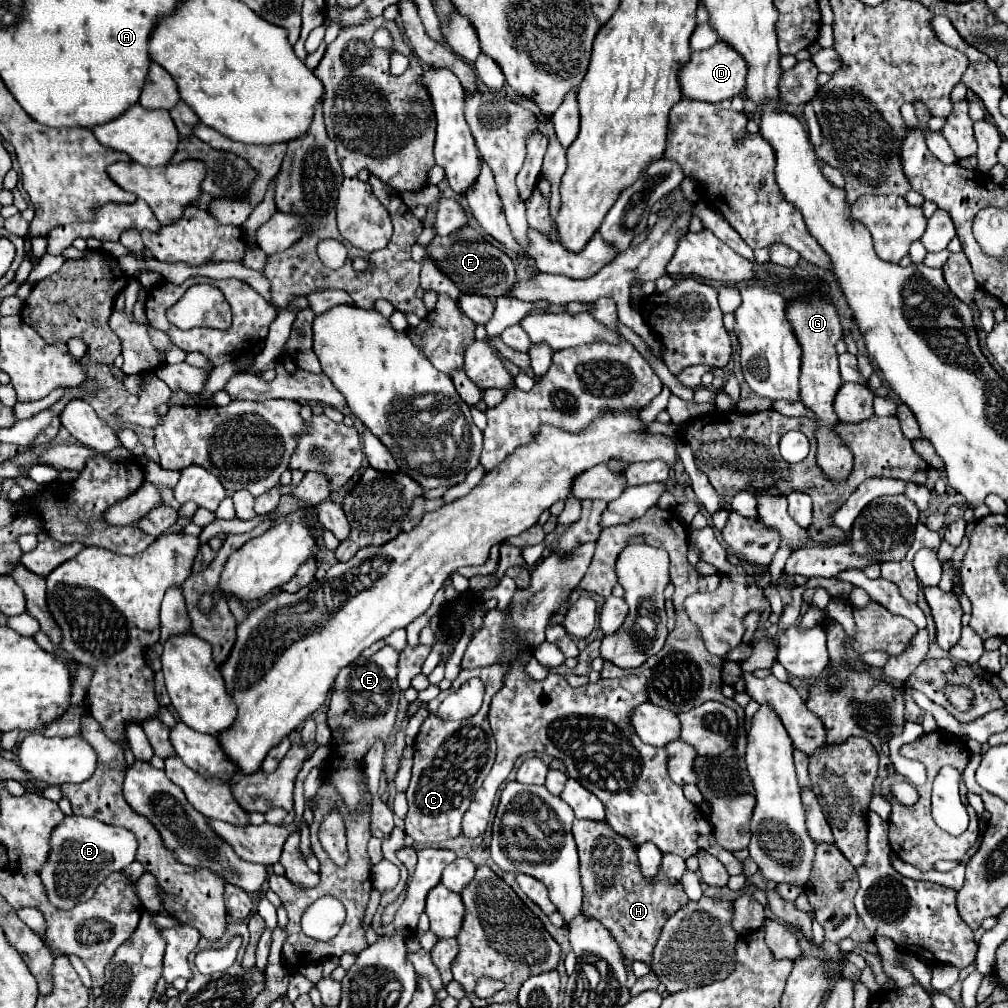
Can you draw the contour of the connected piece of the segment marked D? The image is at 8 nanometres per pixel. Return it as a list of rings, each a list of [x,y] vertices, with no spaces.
[[[715,43],[711,49],[695,51],[691,59],[679,69],[681,93],[687,99],[697,99],[705,103],[721,103],[743,93],[745,87],[745,63],[737,51],[725,47],[725,43]]]

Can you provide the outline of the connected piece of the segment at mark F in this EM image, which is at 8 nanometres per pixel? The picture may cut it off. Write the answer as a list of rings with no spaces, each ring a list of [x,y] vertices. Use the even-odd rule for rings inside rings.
[[[465,227],[461,231],[455,231],[447,237],[435,237],[431,245],[427,245],[427,253],[439,263],[439,269],[447,273],[461,291],[487,295],[487,297],[499,297],[507,295],[511,287],[517,281],[515,265],[507,253],[491,245],[487,239],[483,239],[473,227]]]

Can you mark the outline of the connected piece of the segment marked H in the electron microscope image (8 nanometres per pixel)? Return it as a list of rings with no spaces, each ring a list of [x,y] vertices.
[[[575,819],[573,837],[581,863],[583,913],[603,923],[629,961],[643,961],[645,965],[651,965],[653,949],[665,921],[689,901],[681,881],[669,881],[663,869],[659,869],[655,879],[649,881],[641,871],[637,847],[631,839],[615,833],[605,821]]]

